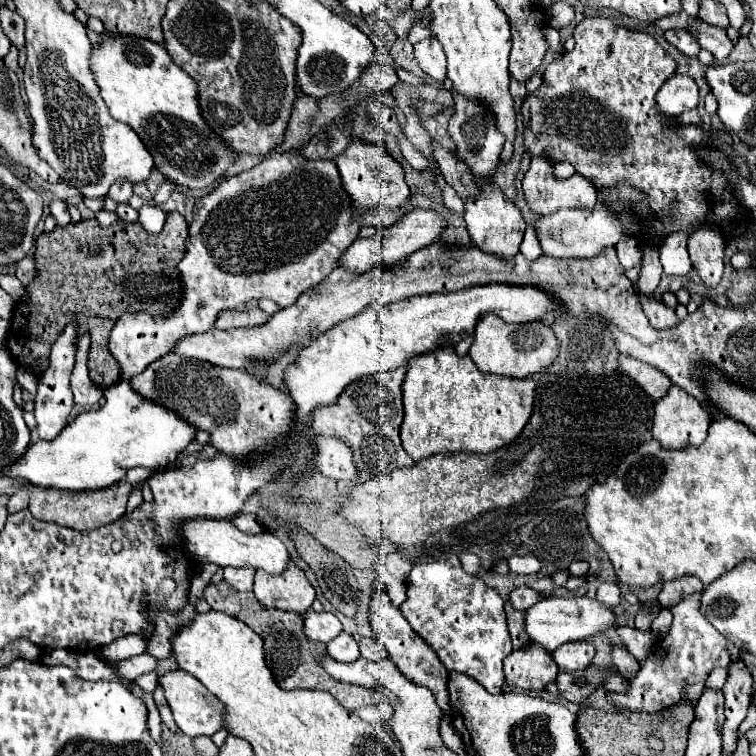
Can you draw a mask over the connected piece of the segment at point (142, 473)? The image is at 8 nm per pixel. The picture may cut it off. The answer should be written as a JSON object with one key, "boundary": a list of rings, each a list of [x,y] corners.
{"boundary":[[[134,467],[127,472],[126,480],[130,483],[130,485],[136,485],[136,483],[140,483],[140,481],[146,481],[152,473],[154,473],[154,471],[150,471],[150,469]]]}

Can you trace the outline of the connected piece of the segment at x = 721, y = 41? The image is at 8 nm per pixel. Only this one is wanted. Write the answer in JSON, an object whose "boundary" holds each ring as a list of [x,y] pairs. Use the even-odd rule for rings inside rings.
{"boundary":[[[696,21],[694,25],[688,27],[688,31],[698,39],[700,47],[710,51],[718,61],[724,61],[734,49],[734,43],[728,39],[726,29],[722,29],[722,27],[714,27],[714,25]]]}

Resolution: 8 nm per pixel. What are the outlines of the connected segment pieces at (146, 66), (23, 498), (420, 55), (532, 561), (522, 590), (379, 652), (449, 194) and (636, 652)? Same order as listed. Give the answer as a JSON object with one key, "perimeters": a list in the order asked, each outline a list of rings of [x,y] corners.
{"perimeters":[[[[106,35],[92,51],[92,71],[110,115],[138,133],[152,153],[156,169],[176,187],[210,187],[216,179],[226,177],[236,163],[238,155],[234,155],[234,151],[230,151],[230,147],[226,147],[202,119],[194,79],[176,67],[160,43],[130,35]]],[[[26,488],[20,489],[15,495],[9,498],[7,511],[9,514],[16,513],[22,509],[28,508],[29,495]]],[[[424,39],[414,45],[414,57],[420,65],[420,69],[432,77],[434,81],[444,81],[446,79],[446,55],[442,51],[442,45],[438,39]]],[[[514,555],[514,557],[510,557],[508,559],[508,567],[510,567],[510,571],[512,573],[516,573],[516,575],[536,575],[536,573],[540,573],[540,561],[536,559],[536,557],[518,557],[518,555]]],[[[522,585],[522,587],[514,589],[514,591],[512,591],[512,597],[510,597],[512,607],[518,609],[518,611],[528,609],[530,605],[538,603],[540,599],[542,599],[542,593],[536,591],[536,589],[532,589],[532,587],[528,587],[528,585]]],[[[364,637],[360,641],[360,655],[368,661],[382,661],[388,659],[388,651],[386,647],[382,647],[382,643],[378,643],[378,639],[374,637]]],[[[438,177],[436,185],[438,185],[438,187],[442,189],[442,193],[444,193],[444,205],[446,205],[452,213],[462,213],[464,203],[462,203],[462,199],[454,193],[454,189],[452,189],[452,187],[448,187],[448,183],[446,183],[442,177]]],[[[616,627],[616,633],[618,633],[618,637],[622,639],[622,645],[624,645],[638,661],[642,661],[642,659],[650,653],[650,649],[652,649],[652,639],[656,639],[652,631],[640,631],[640,629],[636,629],[636,627]]]]}

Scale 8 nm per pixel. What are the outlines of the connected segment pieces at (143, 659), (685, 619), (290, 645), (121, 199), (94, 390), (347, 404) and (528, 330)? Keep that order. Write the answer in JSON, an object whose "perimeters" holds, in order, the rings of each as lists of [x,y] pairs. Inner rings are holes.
{"perimeters":[[[[142,653],[142,655],[136,655],[136,657],[132,657],[132,659],[120,661],[120,663],[116,663],[114,667],[120,671],[122,677],[126,677],[126,679],[136,679],[136,677],[140,677],[140,675],[144,675],[144,673],[156,671],[158,659],[152,657],[150,653]]],[[[690,595],[682,603],[671,608],[672,627],[664,639],[654,647],[648,661],[640,663],[636,677],[630,681],[624,695],[606,693],[606,701],[616,711],[664,711],[682,701],[696,701],[714,667],[728,667],[730,655],[726,653],[726,639],[702,617],[698,611],[700,595]]],[[[222,581],[220,585],[208,585],[204,591],[204,599],[210,603],[210,607],[214,611],[222,611],[228,615],[234,615],[238,621],[246,623],[248,627],[252,627],[262,639],[264,639],[264,647],[266,647],[266,663],[274,675],[274,681],[278,687],[282,689],[320,689],[330,693],[342,707],[356,711],[360,707],[366,705],[376,705],[382,699],[382,693],[376,689],[366,689],[360,685],[348,685],[348,683],[338,683],[334,681],[320,665],[318,665],[318,657],[326,651],[324,643],[310,643],[304,637],[302,631],[302,617],[296,613],[286,613],[286,611],[278,611],[278,609],[266,609],[258,603],[258,599],[254,597],[254,593],[242,593],[236,591],[234,587],[230,587],[230,583]]],[[[118,179],[114,181],[114,185],[108,191],[108,197],[114,199],[116,203],[128,203],[128,199],[132,197],[134,183],[126,183],[126,179]]],[[[82,335],[82,339],[78,341],[76,367],[74,367],[72,377],[70,377],[70,385],[72,385],[72,391],[74,391],[74,401],[78,405],[84,405],[84,407],[96,405],[102,399],[102,391],[98,387],[94,387],[90,377],[88,377],[88,369],[86,369],[88,347],[90,347],[90,337]]],[[[408,367],[386,371],[378,375],[366,375],[356,383],[350,383],[340,395],[338,403],[318,407],[312,417],[312,431],[318,435],[330,435],[346,443],[354,453],[354,463],[364,475],[386,475],[398,467],[408,467],[414,461],[402,449],[400,425],[404,419],[402,383]]],[[[486,313],[476,323],[474,341],[468,355],[472,357],[472,361],[482,373],[524,379],[542,371],[546,365],[550,365],[556,359],[558,343],[556,343],[552,327],[546,327],[540,321],[526,323],[526,325],[508,325],[496,315]]]]}

